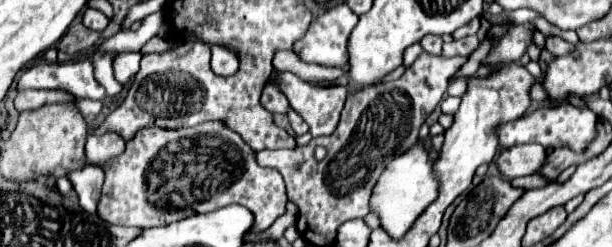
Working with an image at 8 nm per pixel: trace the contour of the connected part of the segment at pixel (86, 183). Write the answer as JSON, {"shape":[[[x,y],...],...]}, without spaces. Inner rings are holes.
{"shape":[[[87,164],[85,168],[69,172],[67,178],[71,180],[73,190],[79,196],[81,208],[85,208],[85,212],[95,212],[103,186],[103,170],[93,164]]]}

